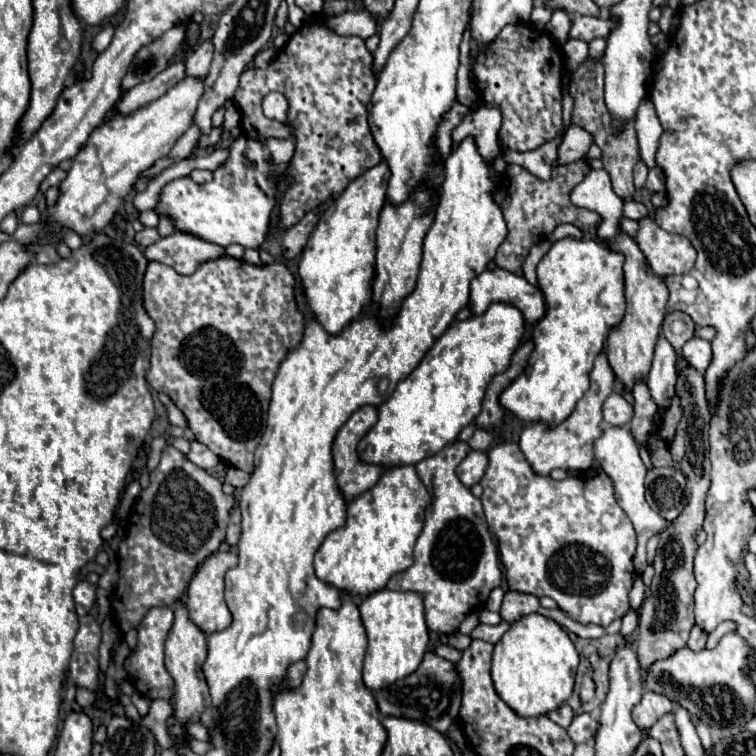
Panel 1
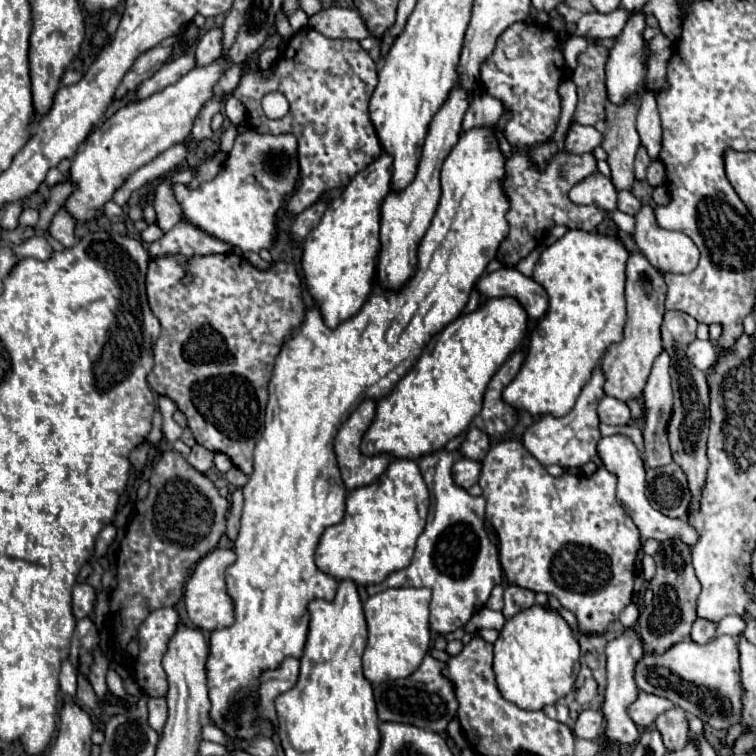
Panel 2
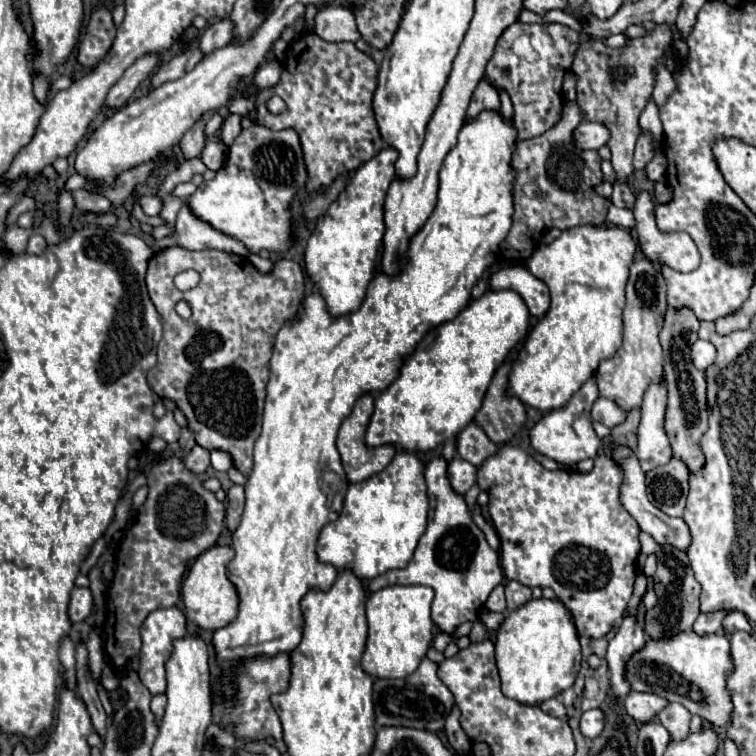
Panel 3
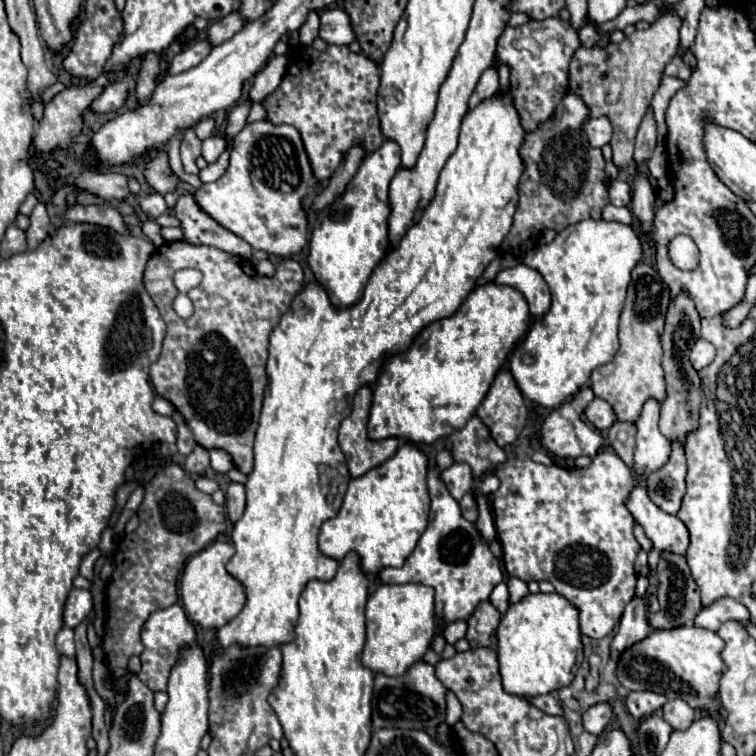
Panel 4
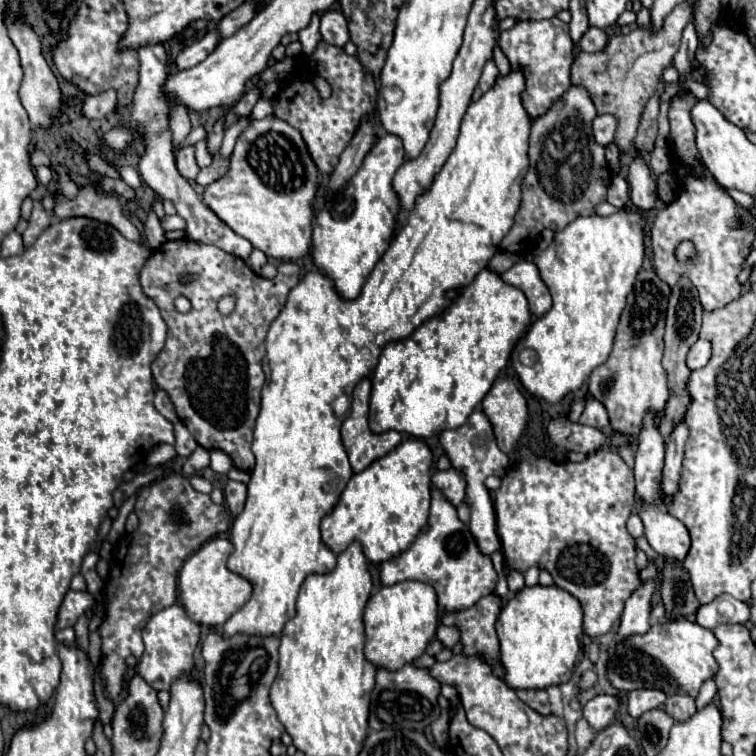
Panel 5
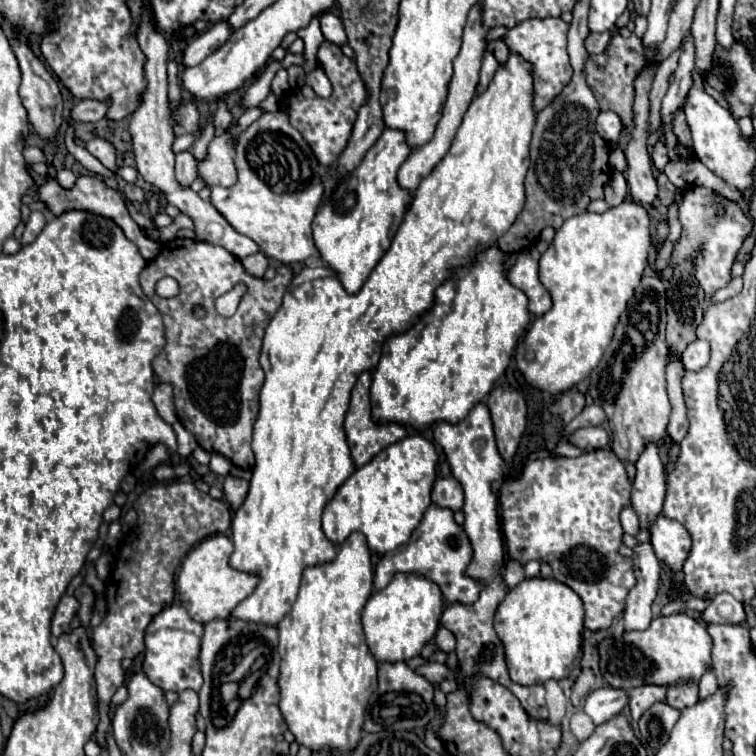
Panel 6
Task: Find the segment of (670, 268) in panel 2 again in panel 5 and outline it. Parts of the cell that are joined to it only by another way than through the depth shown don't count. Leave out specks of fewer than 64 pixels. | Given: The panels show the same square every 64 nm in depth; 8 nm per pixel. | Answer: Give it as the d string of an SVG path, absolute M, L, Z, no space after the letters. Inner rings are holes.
M636 156L628 168L628 184L630 184L630 200L634 202L636 210L638 212L652 210L656 202L656 182L642 156ZM684 240L684 242L680 242L680 244L676 246L676 258L678 258L680 262L686 262L686 260L690 260L690 258L694 258L694 256L696 256L696 248L694 248L692 242Z

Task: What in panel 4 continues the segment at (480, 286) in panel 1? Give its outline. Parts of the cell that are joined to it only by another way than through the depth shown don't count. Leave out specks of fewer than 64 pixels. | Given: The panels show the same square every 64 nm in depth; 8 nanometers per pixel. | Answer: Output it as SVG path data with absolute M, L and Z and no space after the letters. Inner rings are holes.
M518 264L514 268L506 268L506 270L498 272L494 282L512 286L518 292L522 292L522 296L526 298L526 302L530 306L532 316L544 316L544 312L548 312L548 308L550 308L548 284L536 270L528 268L526 264Z

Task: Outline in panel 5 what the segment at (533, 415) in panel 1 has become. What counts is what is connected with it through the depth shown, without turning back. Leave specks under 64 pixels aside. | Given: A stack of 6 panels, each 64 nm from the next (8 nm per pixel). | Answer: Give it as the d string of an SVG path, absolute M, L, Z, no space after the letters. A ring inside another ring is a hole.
M618 212L612 216L580 216L574 222L570 222L562 232L554 236L556 250L552 250L552 244L546 250L538 250L530 254L528 258L538 266L540 276L544 284L548 286L552 294L552 308L538 318L528 334L516 344L512 352L512 366L522 382L522 386L536 398L546 400L550 404L560 402L566 394L578 390L590 376L590 372L604 364L608 360L608 352L612 350L614 344L614 334L616 326L620 320L620 312L626 306L626 296L634 286L636 274L642 268L644 260L644 218L638 212ZM522 350L534 350L536 352L536 362L532 366L526 366L520 362L520 352Z

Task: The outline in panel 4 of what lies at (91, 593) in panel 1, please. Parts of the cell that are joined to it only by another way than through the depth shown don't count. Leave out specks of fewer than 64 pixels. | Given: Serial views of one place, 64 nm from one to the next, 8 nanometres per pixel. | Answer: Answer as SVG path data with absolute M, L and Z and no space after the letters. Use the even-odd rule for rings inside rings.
M72 588L70 596L66 600L64 608L64 624L68 628L76 628L92 610L92 594L90 590L82 588Z

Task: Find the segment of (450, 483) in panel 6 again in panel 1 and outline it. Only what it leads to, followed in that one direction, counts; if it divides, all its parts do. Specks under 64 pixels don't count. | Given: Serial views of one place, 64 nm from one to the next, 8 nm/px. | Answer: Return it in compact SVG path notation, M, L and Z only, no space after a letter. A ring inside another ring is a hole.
M472 450L462 460L462 464L458 466L456 472L458 472L458 478L462 480L464 486L472 486L472 484L476 484L484 476L486 466L488 466L488 454L480 452L480 450Z

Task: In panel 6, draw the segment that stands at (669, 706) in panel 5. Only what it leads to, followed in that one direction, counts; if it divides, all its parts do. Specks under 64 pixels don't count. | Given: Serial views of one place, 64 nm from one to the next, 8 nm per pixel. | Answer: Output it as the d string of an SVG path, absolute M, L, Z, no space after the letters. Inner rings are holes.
M680 682L668 690L666 704L672 704L672 708L676 708L676 710L684 710L684 708L690 708L692 704L696 704L696 700L698 700L698 686Z

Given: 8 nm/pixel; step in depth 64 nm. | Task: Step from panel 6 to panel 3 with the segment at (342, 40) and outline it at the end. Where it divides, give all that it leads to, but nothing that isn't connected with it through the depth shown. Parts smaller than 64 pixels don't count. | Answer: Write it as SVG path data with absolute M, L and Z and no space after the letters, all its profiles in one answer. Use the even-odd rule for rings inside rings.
M342 6L320 8L314 18L314 32L320 32L320 38L328 42L356 42L362 38L354 12Z

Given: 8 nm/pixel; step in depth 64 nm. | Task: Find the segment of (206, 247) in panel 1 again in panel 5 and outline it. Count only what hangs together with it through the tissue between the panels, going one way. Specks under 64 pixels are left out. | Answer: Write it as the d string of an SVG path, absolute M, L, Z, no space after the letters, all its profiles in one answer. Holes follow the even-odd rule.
M156 44L156 46L140 48L138 58L140 58L140 78L138 78L138 86L136 86L136 92L134 92L132 122L136 122L138 130L142 132L142 142L146 146L146 152L140 158L140 166L138 166L138 172L140 172L142 180L158 196L174 202L178 216L182 216L186 220L186 236L190 240L196 240L196 242L202 242L202 244L214 244L214 246L222 248L224 252L230 252L230 254L246 260L252 252L252 244L246 238L232 232L202 202L202 198L194 192L194 188L176 170L176 162L174 162L174 154L172 154L172 132L170 132L170 126L168 126L168 104L166 104L166 100L162 96L162 90L160 90L162 84L166 82L166 50L164 50L164 46Z

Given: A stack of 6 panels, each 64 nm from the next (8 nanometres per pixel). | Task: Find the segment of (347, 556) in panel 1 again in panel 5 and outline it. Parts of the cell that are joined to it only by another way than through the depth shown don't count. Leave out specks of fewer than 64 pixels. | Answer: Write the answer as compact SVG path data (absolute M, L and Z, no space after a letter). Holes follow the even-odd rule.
M406 438L390 454L350 478L346 490L340 496L340 502L322 520L322 542L334 554L344 552L344 548L348 548L352 542L358 542L370 564L394 560L412 546L414 538L428 520L430 468L432 452L428 446L422 440Z

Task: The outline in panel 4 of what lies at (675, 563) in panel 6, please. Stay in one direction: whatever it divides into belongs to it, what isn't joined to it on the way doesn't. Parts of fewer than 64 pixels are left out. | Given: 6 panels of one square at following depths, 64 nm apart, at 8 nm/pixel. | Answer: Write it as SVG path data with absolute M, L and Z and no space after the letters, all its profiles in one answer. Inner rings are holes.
M634 484L626 508L634 516L634 520L644 528L646 536L654 542L658 550L670 550L676 554L686 554L688 550L688 528L678 516L666 514L664 510L656 508L646 494L646 488Z

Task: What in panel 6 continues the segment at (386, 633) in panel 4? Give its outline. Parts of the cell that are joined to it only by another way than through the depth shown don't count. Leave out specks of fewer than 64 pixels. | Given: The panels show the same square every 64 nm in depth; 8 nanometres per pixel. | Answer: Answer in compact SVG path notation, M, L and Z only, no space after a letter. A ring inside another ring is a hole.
M396 574L394 580L374 592L362 612L362 626L366 632L366 644L376 662L406 662L422 652L438 630L442 616L442 592L426 578L414 578Z

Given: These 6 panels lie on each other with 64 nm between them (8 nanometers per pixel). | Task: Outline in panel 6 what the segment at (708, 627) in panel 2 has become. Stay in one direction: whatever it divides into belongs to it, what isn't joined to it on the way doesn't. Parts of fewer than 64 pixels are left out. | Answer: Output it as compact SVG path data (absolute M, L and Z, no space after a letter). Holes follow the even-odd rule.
M728 594L716 596L702 612L704 624L742 624L744 620L746 620L744 604Z

